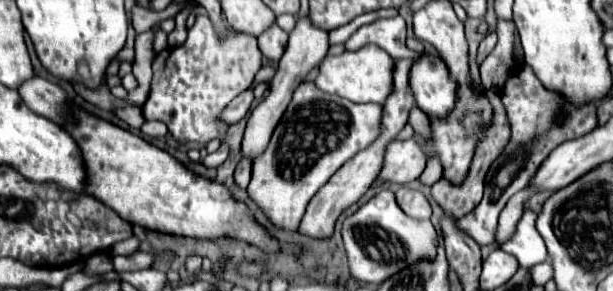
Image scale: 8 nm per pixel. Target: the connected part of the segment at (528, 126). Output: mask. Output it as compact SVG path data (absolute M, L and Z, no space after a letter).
M522 65L514 71L514 75L506 81L502 89L502 103L508 111L508 121L512 127L512 137L508 147L502 151L500 159L494 161L490 167L490 173L486 177L486 187L484 187L484 199L480 205L458 219L456 227L458 231L466 233L472 237L480 247L492 245L494 235L496 235L496 225L498 225L498 215L504 209L506 201L516 195L520 189L524 189L536 175L538 167L542 161L564 141L582 137L590 133L596 125L596 107L594 103L588 103L582 109L574 109L572 103L568 103L564 97L560 97L554 91L548 91L532 73L528 65Z

